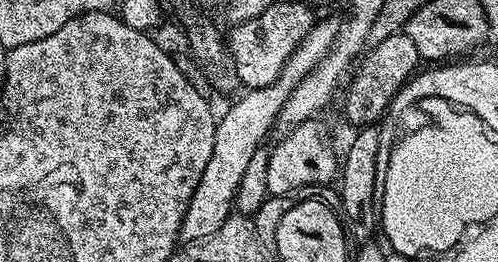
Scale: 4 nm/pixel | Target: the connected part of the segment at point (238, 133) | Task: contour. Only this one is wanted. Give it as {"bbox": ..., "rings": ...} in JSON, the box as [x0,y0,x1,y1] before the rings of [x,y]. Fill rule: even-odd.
{"bbox":[180,19,341,244],"rings":[[[317,19],[313,24],[310,34],[302,38],[302,42],[290,54],[286,66],[282,66],[282,74],[270,86],[261,88],[249,88],[228,108],[225,116],[221,115],[216,121],[214,130],[214,150],[210,154],[210,162],[206,162],[206,170],[202,170],[202,178],[198,178],[198,190],[194,190],[194,198],[190,198],[190,206],[184,215],[184,221],[180,227],[180,240],[184,244],[196,243],[200,239],[210,238],[226,222],[226,218],[233,215],[236,206],[236,195],[238,186],[242,182],[242,174],[246,174],[246,165],[250,163],[250,158],[265,143],[268,131],[272,128],[272,123],[277,123],[282,106],[286,98],[326,58],[326,54],[334,46],[334,40],[340,29],[341,21]]]}

